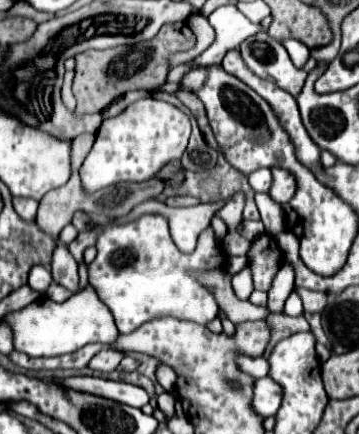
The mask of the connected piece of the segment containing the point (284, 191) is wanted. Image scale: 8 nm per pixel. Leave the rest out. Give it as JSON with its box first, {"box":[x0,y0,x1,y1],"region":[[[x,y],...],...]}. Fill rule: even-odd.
{"box":[267,167,295,205],"region":[[[273,167],[273,169],[271,169],[271,175],[273,175],[273,183],[271,183],[267,195],[269,195],[275,203],[283,205],[283,203],[287,203],[287,201],[293,197],[293,191],[295,191],[293,175],[289,175],[287,171],[281,171],[281,167]]]}

